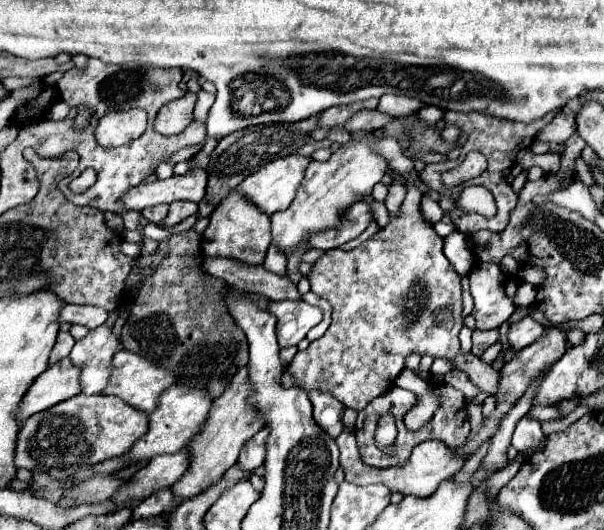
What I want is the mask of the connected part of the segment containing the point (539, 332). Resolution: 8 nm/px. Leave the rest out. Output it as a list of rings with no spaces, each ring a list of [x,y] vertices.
[[[527,316],[523,318],[523,322],[517,322],[515,326],[509,328],[509,344],[515,350],[523,350],[525,346],[533,344],[537,338],[541,338],[545,334],[545,326],[539,324],[535,318]]]

